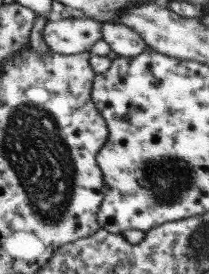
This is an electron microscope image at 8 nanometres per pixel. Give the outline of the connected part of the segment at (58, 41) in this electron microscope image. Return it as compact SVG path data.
M90 17L48 20L42 36L52 53L64 55L89 52L102 39L102 22Z

